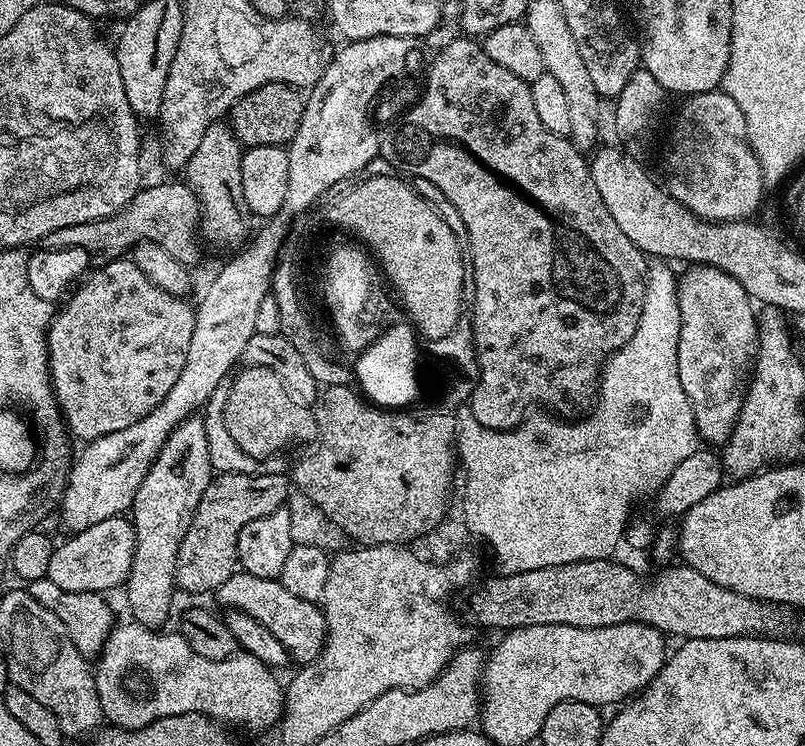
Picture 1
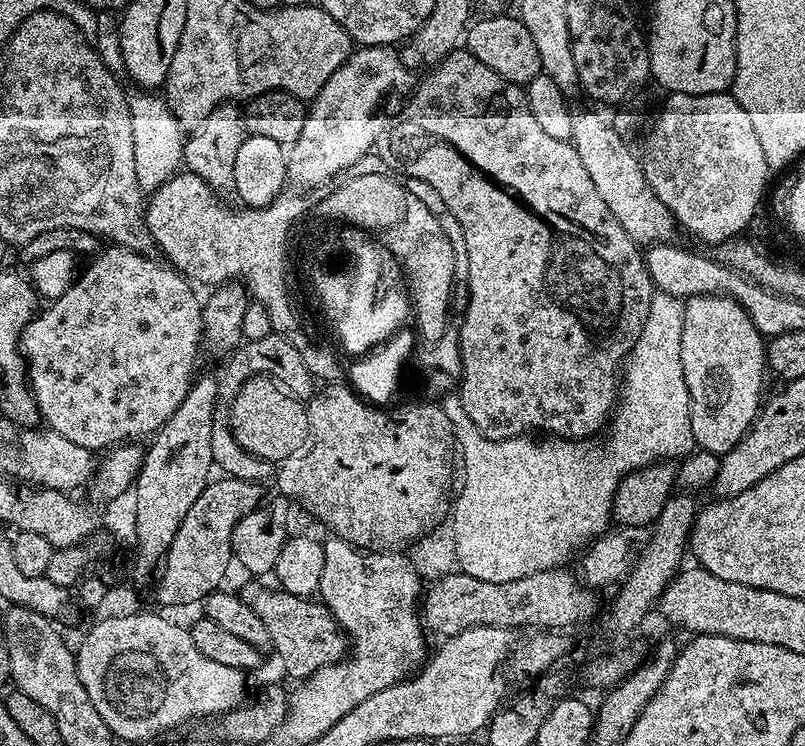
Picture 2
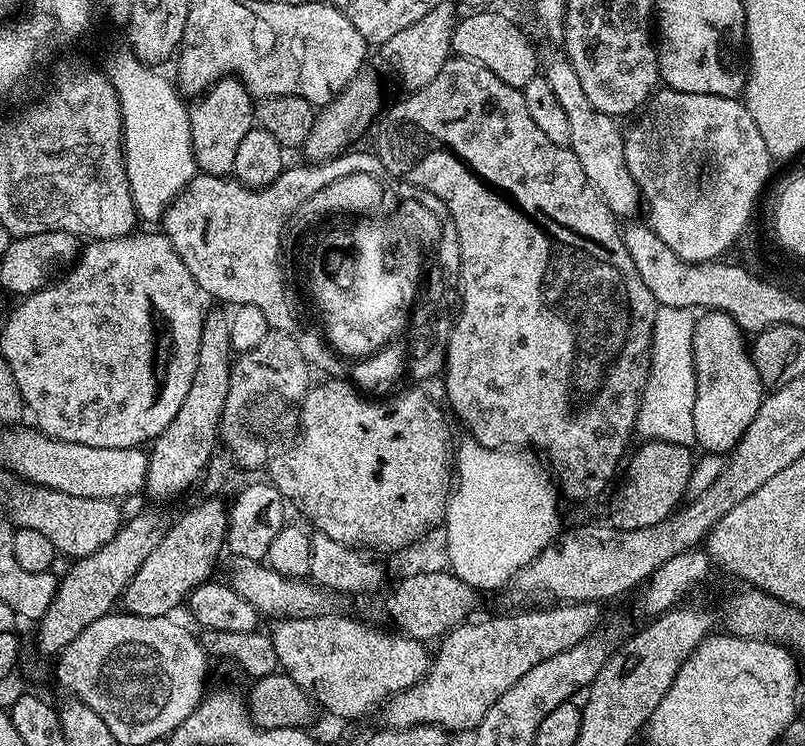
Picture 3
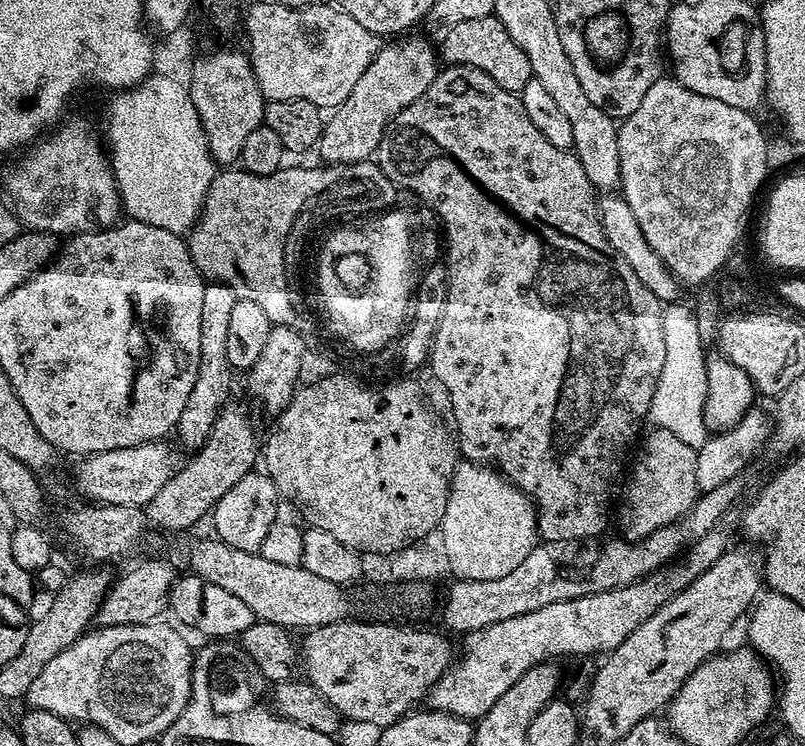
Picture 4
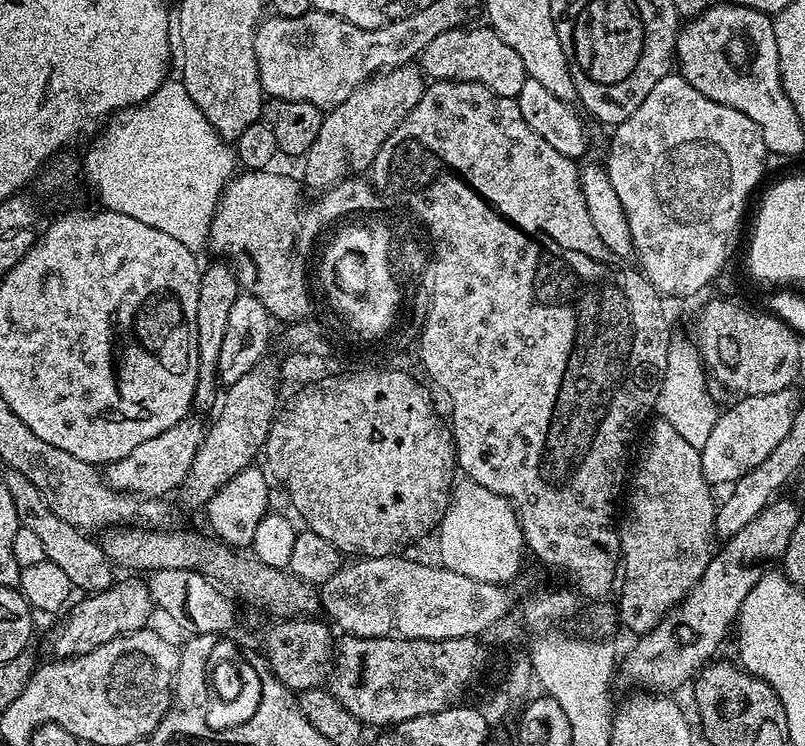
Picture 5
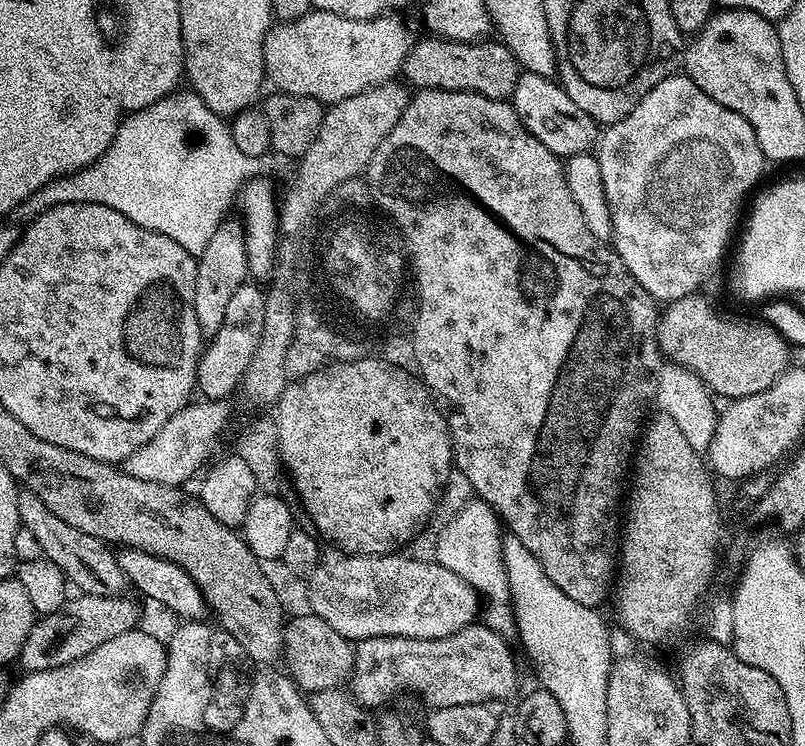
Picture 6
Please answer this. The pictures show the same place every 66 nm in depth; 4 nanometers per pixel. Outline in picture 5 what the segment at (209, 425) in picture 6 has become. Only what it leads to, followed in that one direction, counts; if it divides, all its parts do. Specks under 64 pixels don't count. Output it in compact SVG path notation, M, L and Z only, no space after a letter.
M192 419L180 420L170 426L170 430L162 430L158 438L150 438L150 442L142 442L142 446L130 450L126 458L118 458L107 465L108 485L119 492L134 492L145 498L164 498L167 492L175 493L186 478L205 434L205 425Z

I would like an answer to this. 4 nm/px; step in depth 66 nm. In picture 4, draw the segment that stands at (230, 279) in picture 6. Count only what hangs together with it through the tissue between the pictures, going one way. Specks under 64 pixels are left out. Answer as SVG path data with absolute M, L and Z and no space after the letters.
M208 282L204 285L202 294L202 346L200 347L200 357L198 358L198 378L194 378L194 390L190 390L190 398L186 398L186 406L182 409L182 418L178 418L174 429L174 436L180 439L180 444L189 450L200 449L206 442L214 429L215 420L220 417L220 412L229 404L232 395L232 376L234 369L226 358L226 337L230 327L230 317L232 317L234 306L236 305L236 295L225 284Z

